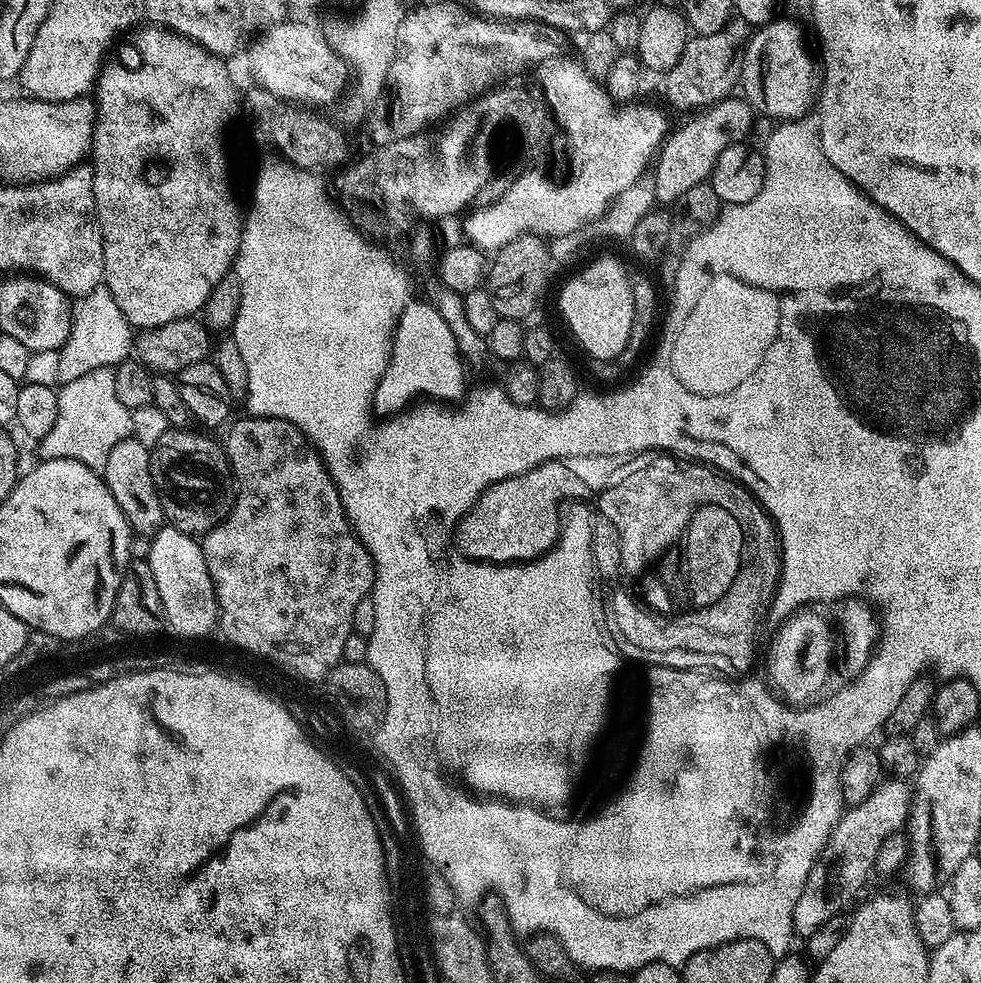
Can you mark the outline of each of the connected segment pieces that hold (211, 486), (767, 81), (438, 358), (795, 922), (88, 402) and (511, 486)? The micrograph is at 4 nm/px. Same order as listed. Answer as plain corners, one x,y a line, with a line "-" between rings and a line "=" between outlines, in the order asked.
184,426
169,427
162,438
151,448
152,454
152,477
154,486
158,490
158,498
162,502
165,521
171,527
182,530
188,536
196,536
208,532
224,519
230,511
230,501
233,499
234,492
230,485
230,469
228,467
228,457
224,455
223,447
216,444
203,431
187,432
189,429
=
774,18
768,24
759,25
749,35
748,46
744,50
744,60
740,64
739,83
744,84
743,99
752,105
757,113
769,116
772,122
796,120
813,111
818,100
818,64
812,61
808,48
804,45
804,32
799,23
789,18
=
426,300
409,301
397,319
396,328
400,334
396,342
392,368
388,370
380,389
370,396
370,404
375,415
377,412
378,415
384,416
380,418
391,418
403,413
412,404
410,402
415,396
429,396
432,399
429,401
432,402
463,401
468,388
466,365
454,335
440,312
=
904,778
891,779
881,782
870,798
851,805
834,826
820,857
812,864
792,911
792,926
797,937
807,938
818,930
818,926
837,919
841,915
839,912
861,895
859,892
863,890
868,875
873,875
882,842
901,831
908,816
910,820
913,785
=
112,368
96,369
63,385
58,392
58,416
54,426
38,440
39,459
66,458
82,462
87,468
103,470
106,458
110,458
110,450
132,435
132,409
118,402
114,386
115,371
=
546,460
526,474
506,478
492,487
489,496
479,496
476,505
460,519
454,533
456,549
472,560
487,560
490,564
522,564
529,560
538,560
559,541
562,527
560,503
563,500
583,501
580,499
588,487
589,481
583,480
571,463
562,460

